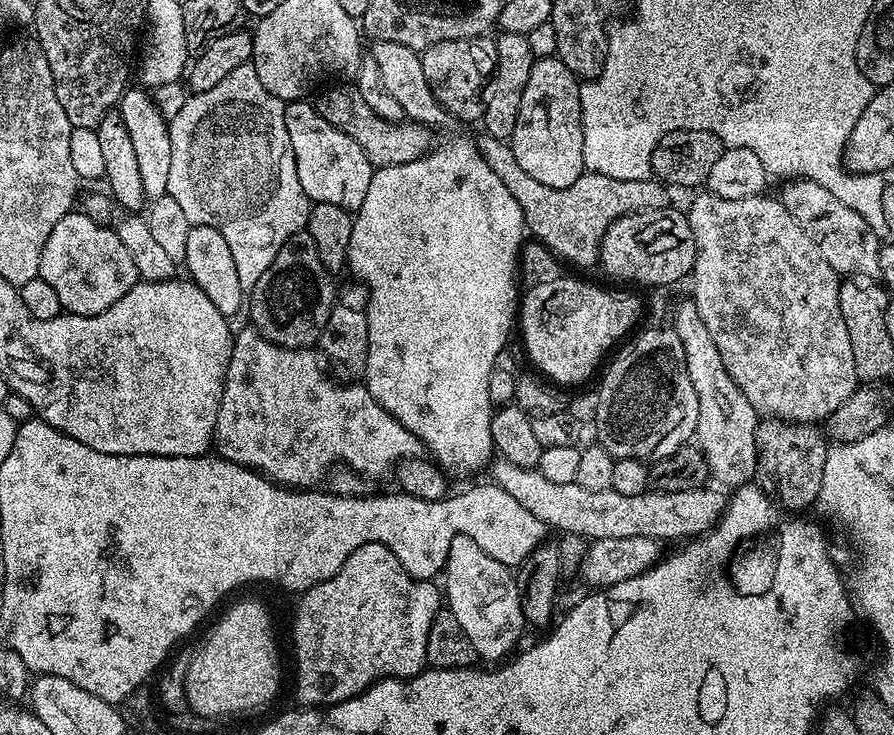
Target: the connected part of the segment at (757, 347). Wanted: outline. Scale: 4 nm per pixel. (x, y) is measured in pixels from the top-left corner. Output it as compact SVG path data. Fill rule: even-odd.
M707 190L701 191L692 200L692 205L686 208L686 215L690 222L690 230L694 230L694 238L696 239L696 265L693 266L690 273L690 281L692 280L691 299L696 301L698 306L698 314L702 314L702 322L706 322L706 330L710 330L710 338L714 338L714 346L718 346L718 354L722 354L722 366L726 366L726 370L730 374L730 378L734 378L734 382L742 390L742 394L746 394L746 398L750 402L750 406L754 406L754 410L764 418L775 418L778 420L792 420L795 424L816 424L817 422L827 421L830 414L834 414L834 410L838 410L838 406L842 406L842 402L846 402L846 398L850 398L850 394L854 394L854 390L858 386L856 379L856 371L854 370L854 350L850 346L850 334L846 334L846 322L842 318L842 306L838 304L838 294L840 293L840 281L842 279L839 272L835 272L830 266L830 262L826 262L826 258L822 258L822 254L818 254L818 246L814 246L814 242L810 242L806 230L802 230L802 226L798 226L798 222L794 222L794 214L790 214L790 210L786 210L786 206L775 195L761 194L759 196L751 196L750 198L718 198L713 192Z

